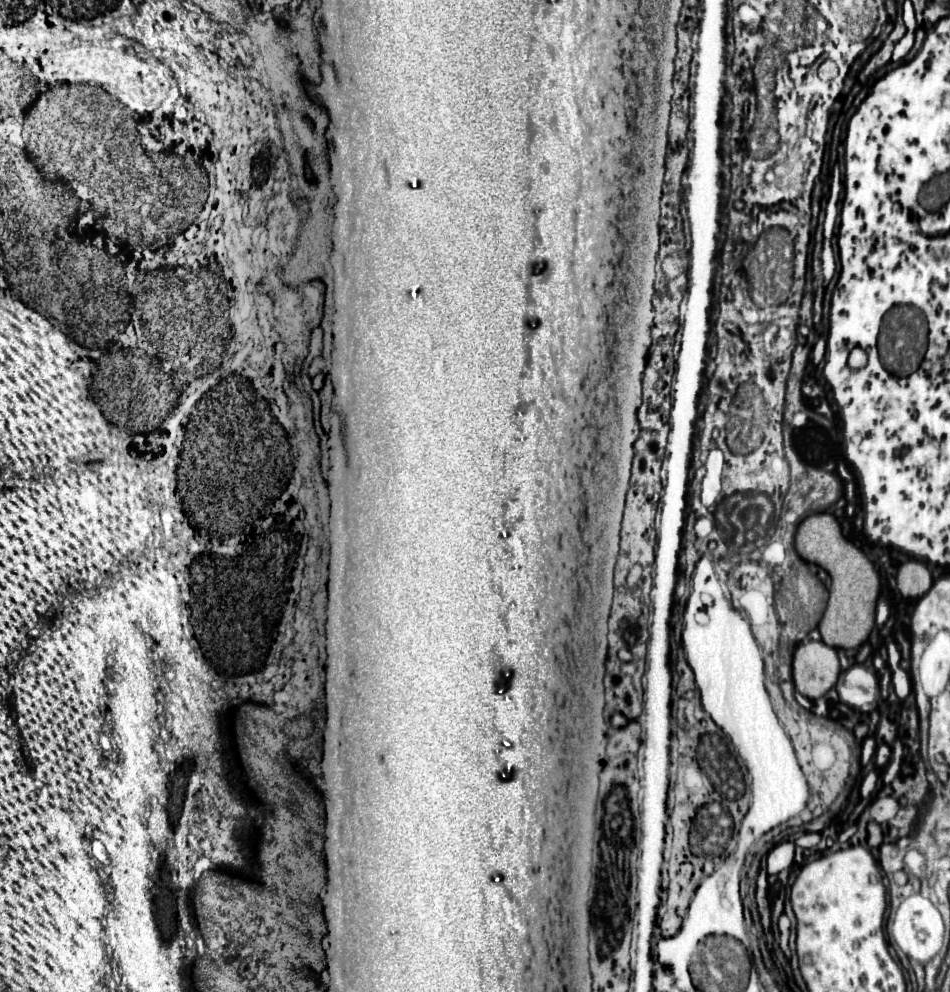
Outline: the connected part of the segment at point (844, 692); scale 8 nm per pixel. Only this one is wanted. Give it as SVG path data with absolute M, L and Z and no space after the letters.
M854 664L838 678L836 692L844 704L858 710L864 704L872 704L880 698L878 676L872 668L864 664Z

